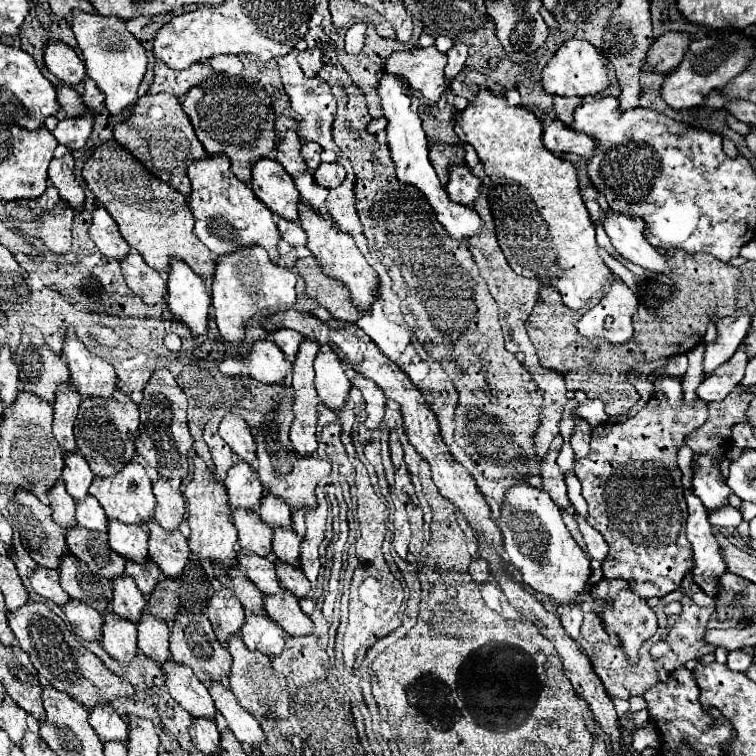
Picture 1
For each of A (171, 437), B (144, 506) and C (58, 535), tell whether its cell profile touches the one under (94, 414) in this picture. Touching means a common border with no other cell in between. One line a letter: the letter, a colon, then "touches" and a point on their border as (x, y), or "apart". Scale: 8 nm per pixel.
A: touches (137, 429)
B: touches (113, 473)
C: apart

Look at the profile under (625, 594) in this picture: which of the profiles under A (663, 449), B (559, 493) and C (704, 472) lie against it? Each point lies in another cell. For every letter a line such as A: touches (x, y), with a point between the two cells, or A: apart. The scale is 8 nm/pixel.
A: touches (627, 584)
B: apart
C: apart

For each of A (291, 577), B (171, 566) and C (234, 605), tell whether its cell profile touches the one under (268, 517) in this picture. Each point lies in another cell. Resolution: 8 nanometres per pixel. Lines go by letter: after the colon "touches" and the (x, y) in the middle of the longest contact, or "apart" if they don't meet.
A: apart
B: apart
C: apart

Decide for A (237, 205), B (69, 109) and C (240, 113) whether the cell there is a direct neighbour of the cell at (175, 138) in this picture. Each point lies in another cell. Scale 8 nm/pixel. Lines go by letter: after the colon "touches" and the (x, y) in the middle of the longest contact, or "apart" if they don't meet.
A: touches (187, 173)
B: apart
C: touches (193, 129)

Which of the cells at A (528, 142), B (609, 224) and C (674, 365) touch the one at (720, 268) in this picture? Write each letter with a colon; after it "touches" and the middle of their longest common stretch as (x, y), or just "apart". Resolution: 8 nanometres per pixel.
A: touches (607, 339)
B: touches (668, 263)
C: touches (677, 355)

